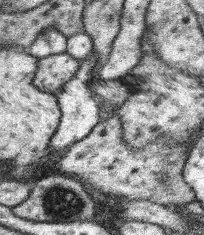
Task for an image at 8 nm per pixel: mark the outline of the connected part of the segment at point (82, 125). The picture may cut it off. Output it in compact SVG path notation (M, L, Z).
M93 49L78 64L79 67L76 74L70 79L71 81L67 81L61 91L54 95L60 109L60 120L54 136L48 143L48 153L51 154L69 147L75 141L83 139L100 121L98 103L93 99L93 95L89 87L87 87L87 82L92 79L92 71L96 66L96 53L93 52Z

